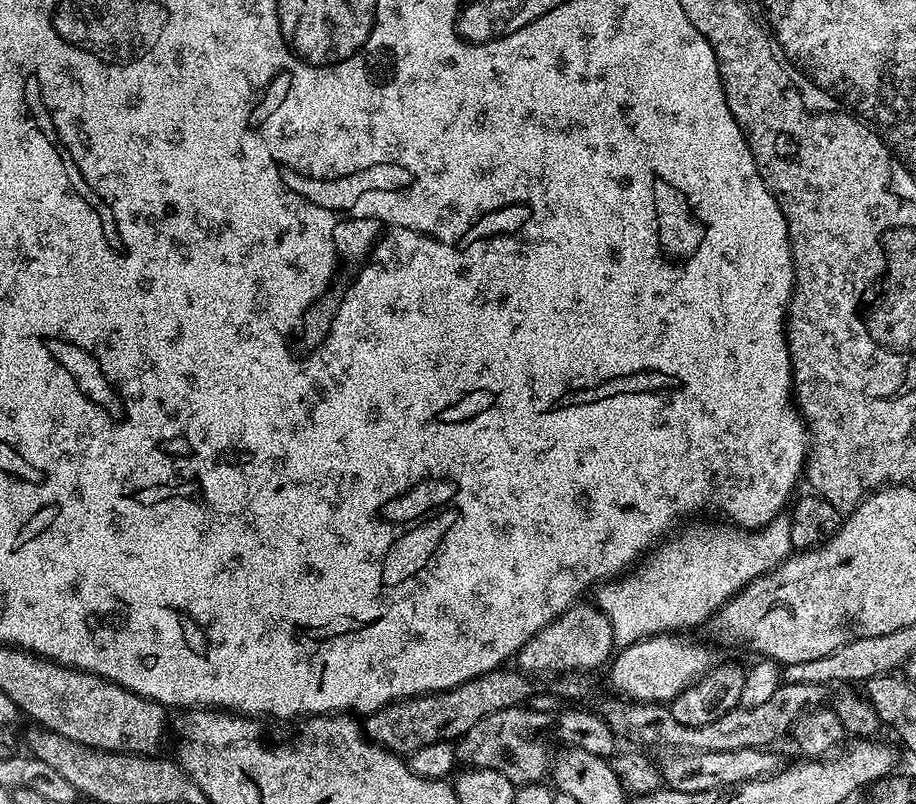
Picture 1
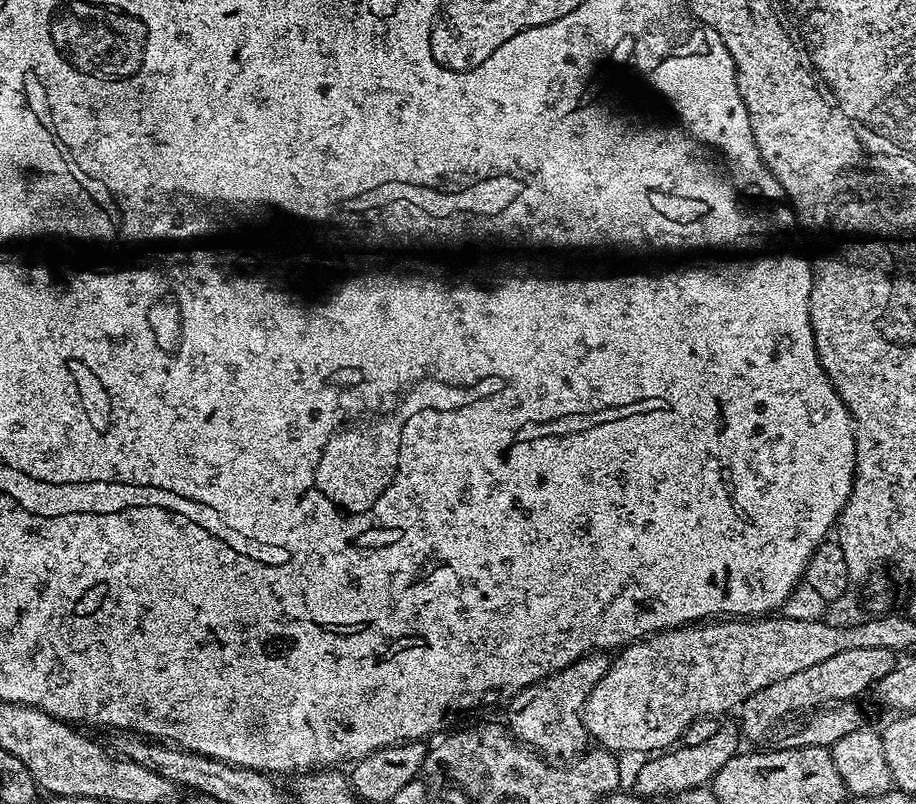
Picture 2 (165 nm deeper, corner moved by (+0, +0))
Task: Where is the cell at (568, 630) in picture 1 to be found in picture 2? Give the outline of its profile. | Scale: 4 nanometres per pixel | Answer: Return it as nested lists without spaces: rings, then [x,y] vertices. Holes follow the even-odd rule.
[[[603,651],[590,652],[581,660],[558,670],[554,675],[519,689],[508,708],[506,727],[515,740],[539,752],[549,762],[572,762],[589,747],[590,737],[581,712],[587,696],[609,668],[609,657]]]

